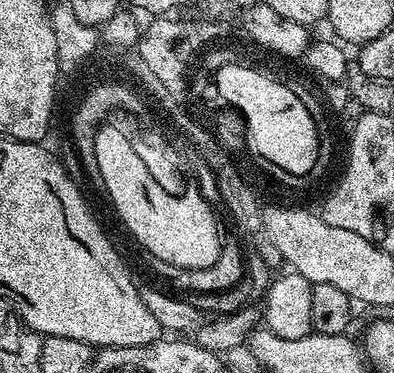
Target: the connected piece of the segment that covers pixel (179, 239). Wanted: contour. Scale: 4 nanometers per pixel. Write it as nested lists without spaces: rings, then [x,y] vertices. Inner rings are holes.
[[[115,128],[99,132],[93,163],[116,214],[123,219],[132,238],[149,255],[156,256],[159,264],[172,264],[178,268],[213,266],[221,247],[221,235],[215,212],[207,205],[208,201],[202,198],[199,202],[173,202],[161,195],[159,188],[152,186],[150,178],[145,178],[143,164],[131,156],[127,141],[118,136]]]

